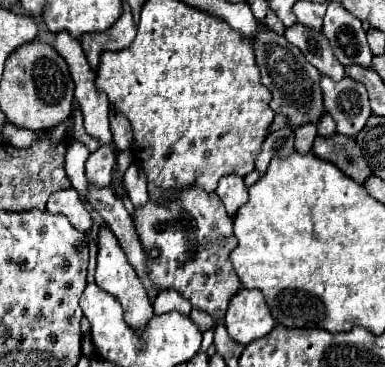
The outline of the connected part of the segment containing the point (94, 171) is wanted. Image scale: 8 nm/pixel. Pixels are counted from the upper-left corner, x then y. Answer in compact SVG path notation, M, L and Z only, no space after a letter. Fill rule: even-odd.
M102 144L96 152L90 154L86 162L86 178L96 186L110 186L114 168L114 146Z

